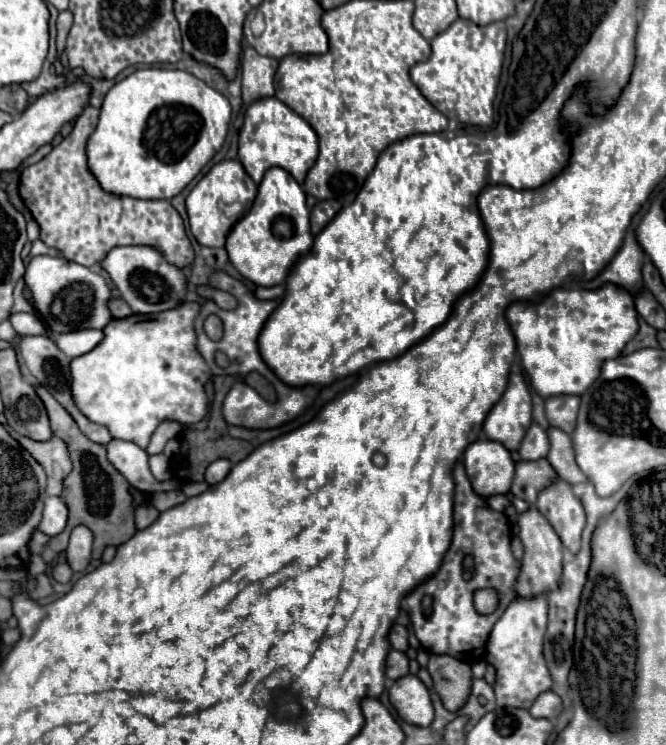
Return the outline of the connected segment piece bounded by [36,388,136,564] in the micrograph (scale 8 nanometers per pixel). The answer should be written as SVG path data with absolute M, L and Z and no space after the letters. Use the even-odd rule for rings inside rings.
M38 388L36 392L48 410L54 436L66 442L72 460L72 472L64 478L64 492L62 492L62 500L68 504L70 510L68 526L62 534L50 538L50 544L42 552L42 558L46 564L50 564L60 552L66 550L72 528L84 524L94 532L94 558L100 560L106 546L120 546L136 534L136 524L134 524L136 504L130 494L130 486L126 484L126 478L106 458L106 446L88 440L76 426L76 420L70 416L70 412L64 410L64 406L60 406L60 402L56 402L56 398L52 398L52 394L46 388Z

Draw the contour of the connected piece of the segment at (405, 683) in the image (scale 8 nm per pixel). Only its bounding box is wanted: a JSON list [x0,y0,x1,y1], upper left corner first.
[390,674,434,726]

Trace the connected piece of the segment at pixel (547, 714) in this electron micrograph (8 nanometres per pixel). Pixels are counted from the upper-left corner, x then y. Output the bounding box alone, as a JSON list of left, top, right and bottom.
[530,690,562,718]

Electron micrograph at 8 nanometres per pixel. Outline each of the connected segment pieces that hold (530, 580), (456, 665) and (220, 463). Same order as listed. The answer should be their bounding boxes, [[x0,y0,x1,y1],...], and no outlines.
[[514,506,562,598],[426,654,472,712],[206,458,232,486]]

